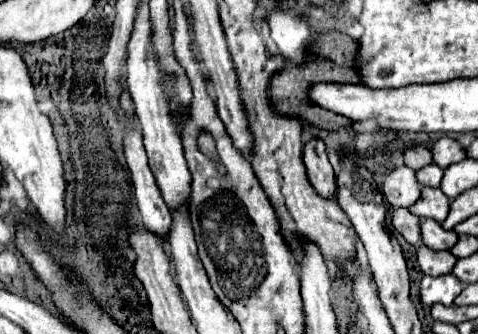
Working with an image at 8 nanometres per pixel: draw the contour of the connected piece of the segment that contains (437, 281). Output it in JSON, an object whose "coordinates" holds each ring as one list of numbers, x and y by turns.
{"coordinates":[[454,274,424,276,422,284,420,284,420,298,428,306,432,306,436,302,450,306,460,292,462,292,462,282]]}

